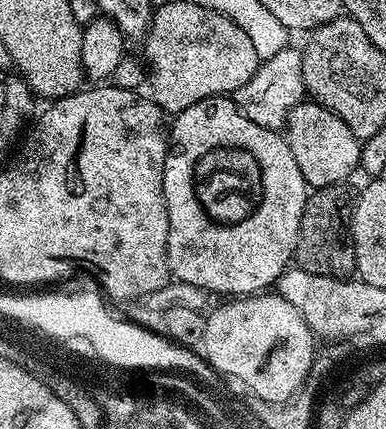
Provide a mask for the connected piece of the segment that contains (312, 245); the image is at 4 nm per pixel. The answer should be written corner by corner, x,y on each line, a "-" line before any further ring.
345,183
318,187
306,198
297,238
296,266
316,275
333,275
337,279
352,276
356,272
357,258
349,233
354,196
351,191
349,195
347,188

